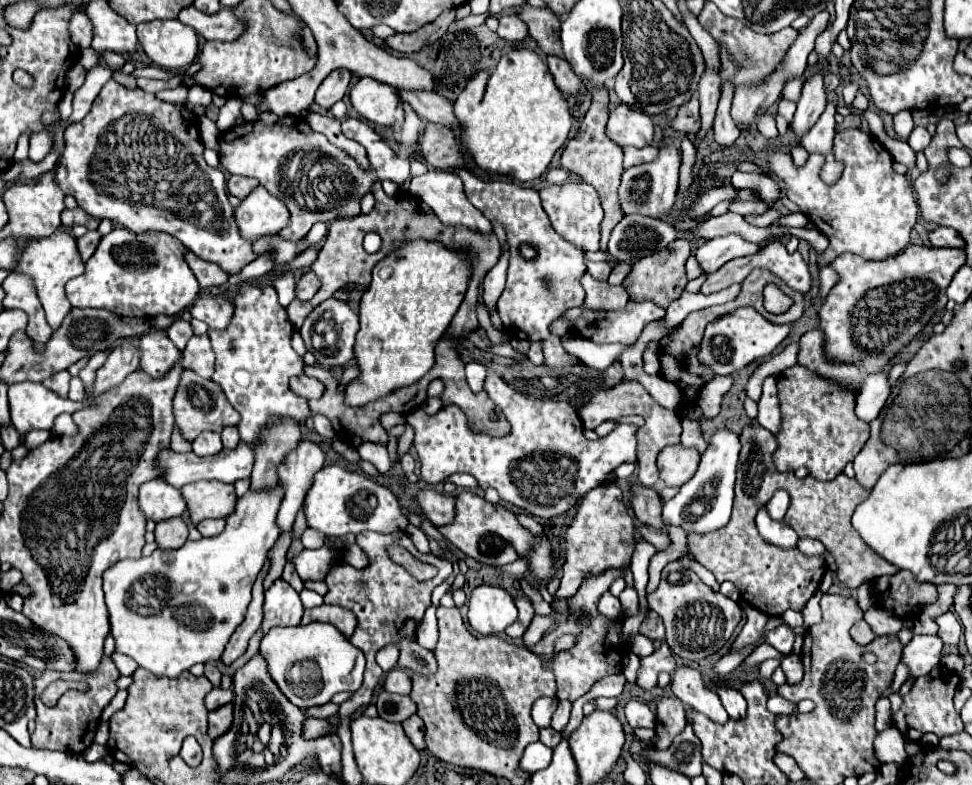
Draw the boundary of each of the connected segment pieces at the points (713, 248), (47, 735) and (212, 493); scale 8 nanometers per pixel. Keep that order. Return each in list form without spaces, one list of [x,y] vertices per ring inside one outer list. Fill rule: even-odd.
[[[731,233],[731,235],[701,243],[701,247],[695,251],[695,259],[697,259],[699,267],[703,269],[703,273],[711,273],[711,271],[717,271],[721,265],[725,265],[731,259],[753,255],[757,251],[761,251],[759,245],[747,243],[739,235]]]
[[[103,657],[97,671],[93,671],[93,675],[81,675],[81,673],[59,673],[59,671],[43,671],[39,677],[33,677],[33,685],[35,685],[35,709],[37,709],[37,717],[35,717],[35,731],[31,735],[31,745],[35,749],[53,749],[53,751],[73,751],[75,755],[81,755],[85,749],[91,747],[101,713],[105,709],[105,705],[115,697],[117,689],[117,679],[121,677],[119,669],[115,667],[111,657]],[[57,681],[85,681],[89,683],[89,691],[81,693],[81,691],[69,691],[63,693],[59,703],[55,707],[45,707],[41,703],[41,691]]]
[[[197,481],[181,489],[191,521],[197,525],[209,517],[229,517],[235,511],[235,487],[221,481]]]

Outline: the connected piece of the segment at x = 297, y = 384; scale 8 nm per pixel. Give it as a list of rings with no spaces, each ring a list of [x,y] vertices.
[[[297,375],[291,379],[291,391],[295,395],[311,401],[311,399],[319,399],[323,395],[323,383],[313,377],[307,377],[307,375]]]

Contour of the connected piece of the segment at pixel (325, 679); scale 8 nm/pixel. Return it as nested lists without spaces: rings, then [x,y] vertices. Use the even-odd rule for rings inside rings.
[[[309,623],[297,627],[273,627],[259,647],[271,679],[279,691],[299,709],[325,705],[339,691],[357,691],[363,683],[365,655],[353,647],[337,627],[329,623]]]

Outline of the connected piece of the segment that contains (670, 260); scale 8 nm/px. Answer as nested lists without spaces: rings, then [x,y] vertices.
[[[677,239],[669,244],[665,249],[645,257],[645,259],[639,259],[633,264],[631,273],[627,275],[627,279],[623,281],[625,289],[629,291],[629,297],[635,299],[635,301],[643,301],[643,299],[649,299],[653,303],[657,303],[659,307],[667,307],[671,301],[675,301],[685,285],[687,285],[687,275],[685,275],[685,263],[691,255],[691,243],[687,239]]]

